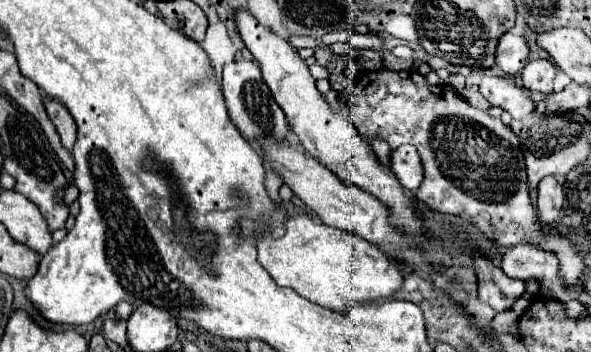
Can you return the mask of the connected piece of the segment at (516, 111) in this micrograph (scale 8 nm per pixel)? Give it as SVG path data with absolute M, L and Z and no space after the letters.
M484 75L480 83L480 93L494 107L500 107L506 113L510 113L512 119L522 119L534 111L534 101L530 99L530 95L522 87L508 83L502 77Z

